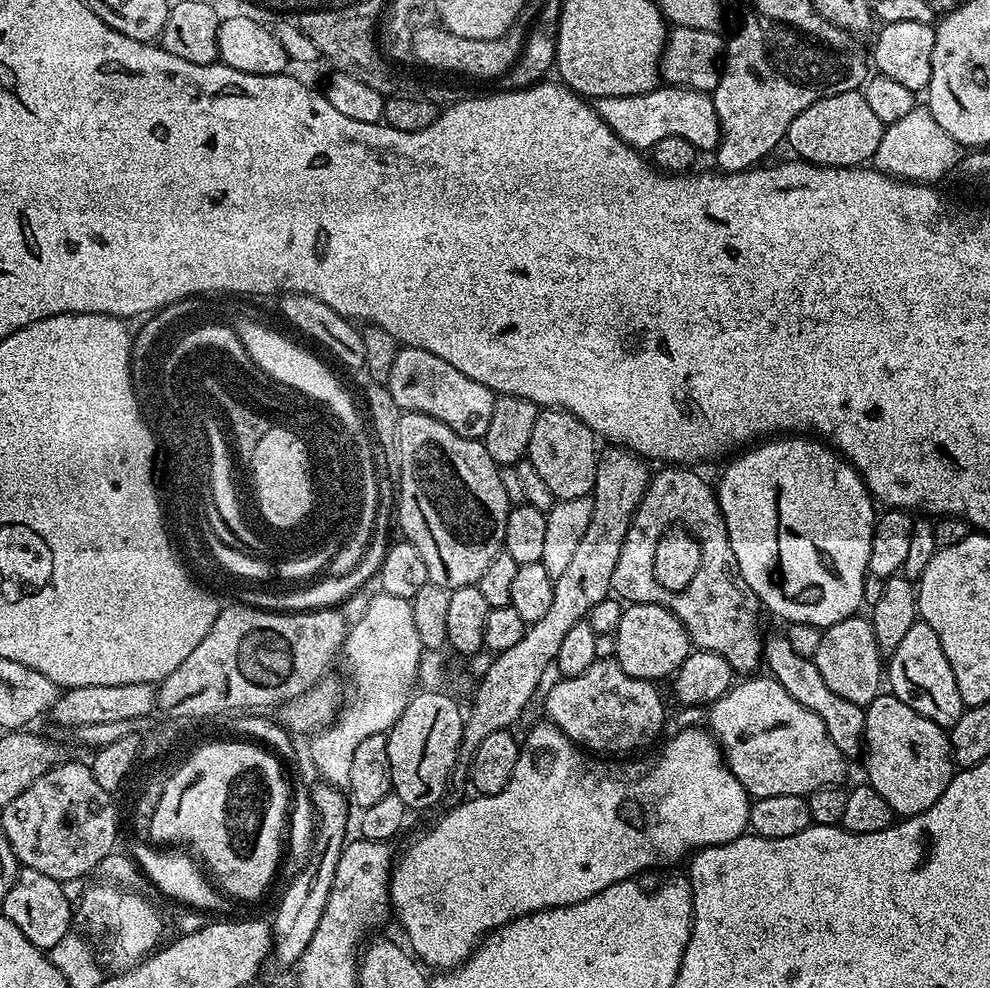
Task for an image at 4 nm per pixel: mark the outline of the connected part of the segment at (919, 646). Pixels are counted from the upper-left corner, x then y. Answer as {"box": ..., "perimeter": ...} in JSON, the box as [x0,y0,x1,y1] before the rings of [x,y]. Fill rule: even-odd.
{"box":[886,622,965,730],"perimeter":[[[918,622],[910,626],[909,632],[898,642],[898,650],[890,653],[886,664],[886,684],[891,695],[897,696],[910,710],[922,714],[922,718],[930,718],[939,728],[950,730],[964,713],[965,706],[958,694],[958,682],[954,682],[954,670],[950,670],[950,662],[946,662],[946,653],[938,642],[938,634],[930,630],[930,626]]]}

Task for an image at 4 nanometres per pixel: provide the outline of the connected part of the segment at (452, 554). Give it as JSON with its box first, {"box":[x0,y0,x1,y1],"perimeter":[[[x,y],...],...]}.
{"box":[397,412,510,589],"perimeter":[[[400,412],[397,418],[397,458],[400,476],[406,480],[406,522],[409,536],[423,552],[429,584],[446,589],[479,585],[486,566],[494,562],[506,538],[506,518],[510,505],[506,486],[502,486],[500,468],[487,454],[480,440],[471,440],[421,412]]]}

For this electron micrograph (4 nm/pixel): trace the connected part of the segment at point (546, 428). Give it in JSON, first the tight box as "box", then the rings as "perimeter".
{"box":[526,408,598,501],"perimeter":[[[546,408],[537,414],[533,433],[530,434],[526,459],[532,463],[534,470],[538,470],[538,474],[546,482],[546,486],[550,486],[550,494],[557,501],[583,500],[591,497],[592,487],[596,481],[596,462],[598,459],[596,443],[598,443],[596,433],[590,430],[590,426],[586,426],[581,420],[574,418],[574,414],[564,412],[561,408]]]}

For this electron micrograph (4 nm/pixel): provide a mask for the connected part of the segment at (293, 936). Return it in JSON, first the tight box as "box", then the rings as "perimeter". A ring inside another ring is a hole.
{"box":[271,782,350,969],"perimeter":[[[317,782],[307,789],[315,812],[315,836],[311,852],[304,868],[290,880],[289,888],[280,896],[276,917],[271,917],[271,955],[282,967],[291,969],[302,958],[302,950],[310,946],[314,930],[318,930],[318,918],[326,910],[326,898],[330,898],[330,886],[334,886],[334,870],[338,870],[338,858],[342,854],[348,832],[348,808],[350,801],[341,789],[332,784]]]}

